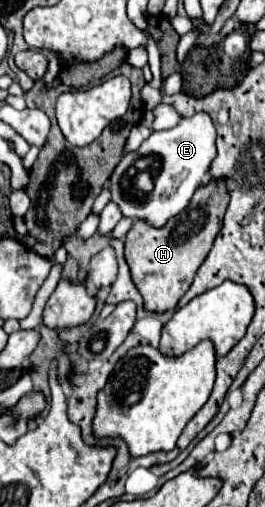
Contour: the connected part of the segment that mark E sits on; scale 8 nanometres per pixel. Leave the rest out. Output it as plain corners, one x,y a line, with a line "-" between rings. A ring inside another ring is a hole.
195,113
193,117
181,117
181,121
173,127
173,129
165,129
165,131
153,131
137,151
127,153
121,163
115,167
113,175
111,175
111,191
113,197
111,201
115,201
123,215
131,217
131,219
145,219
149,221
153,227
163,227
167,223
167,219
171,219
173,215
177,215
179,211
183,211
189,203
189,199
193,197
193,191
203,183
203,177
211,165
211,161
215,159
215,125
211,121
211,117
207,113
-
141,157
157,157
161,167
157,171
157,175
153,177
153,191
145,193
143,199
135,199
129,197
121,185
123,173

